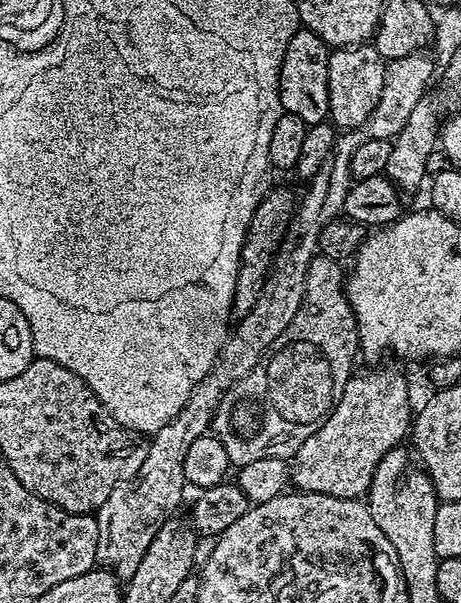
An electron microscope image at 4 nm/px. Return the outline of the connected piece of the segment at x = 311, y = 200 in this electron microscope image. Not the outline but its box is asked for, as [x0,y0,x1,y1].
[94,53,432,581]

